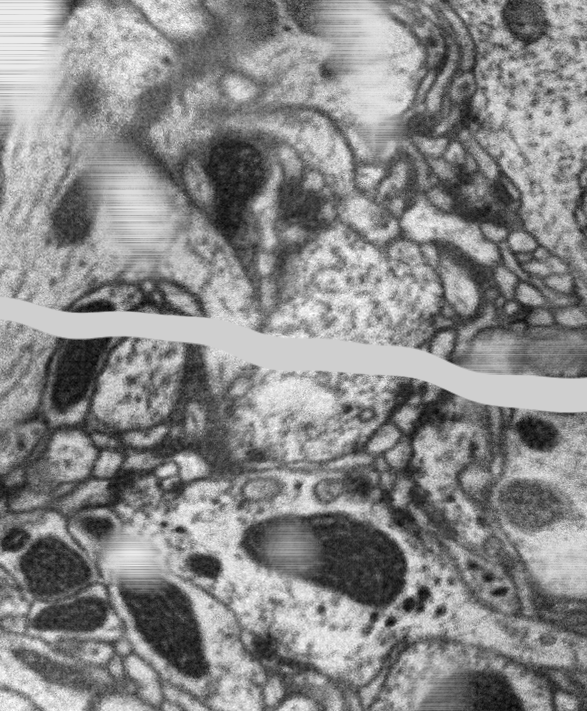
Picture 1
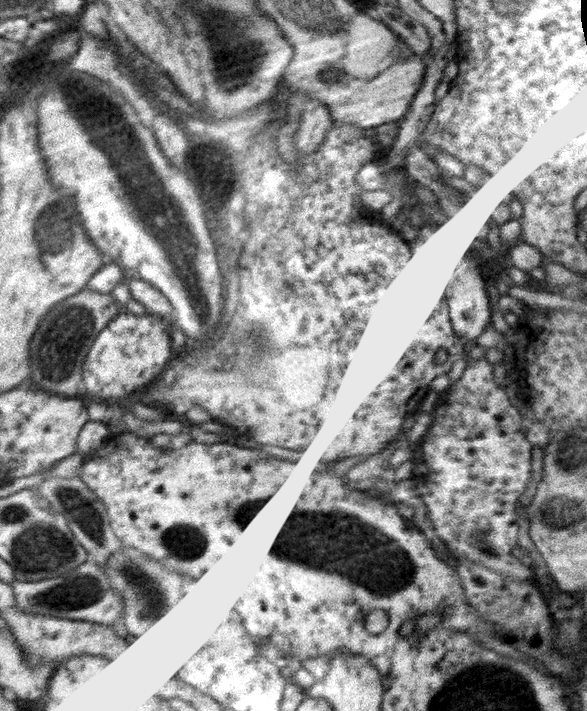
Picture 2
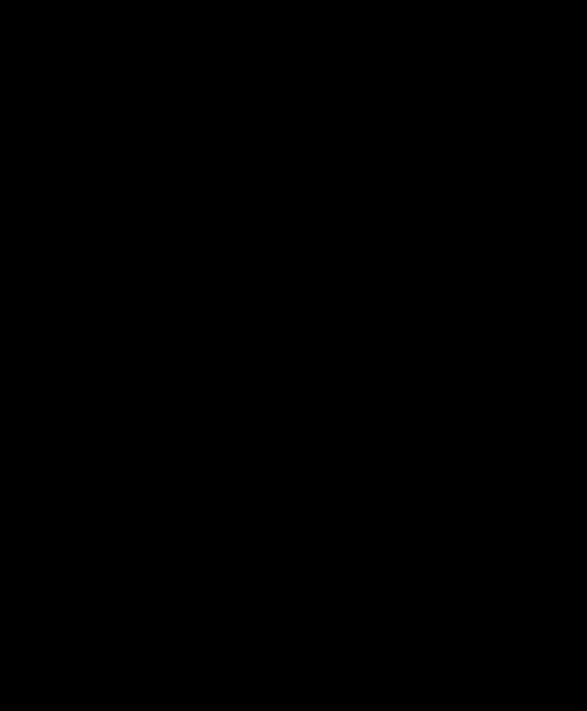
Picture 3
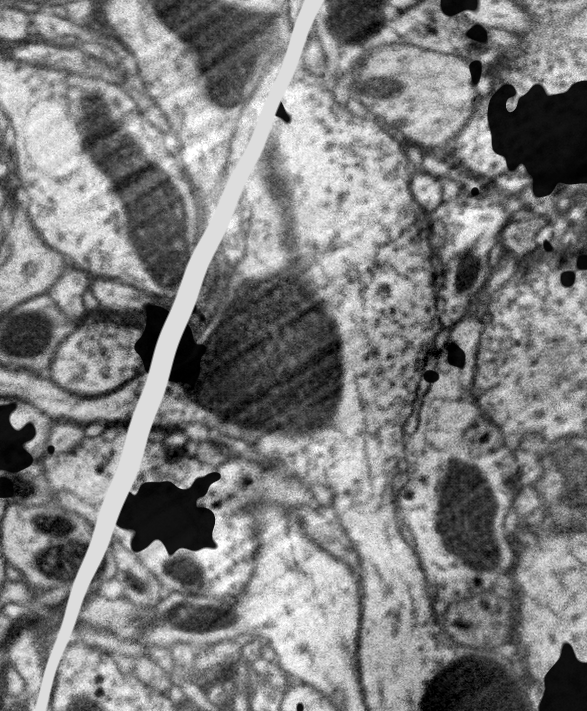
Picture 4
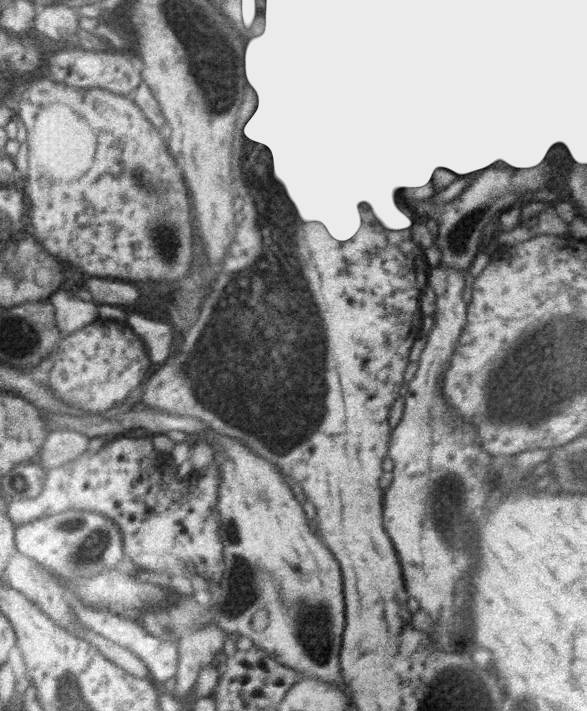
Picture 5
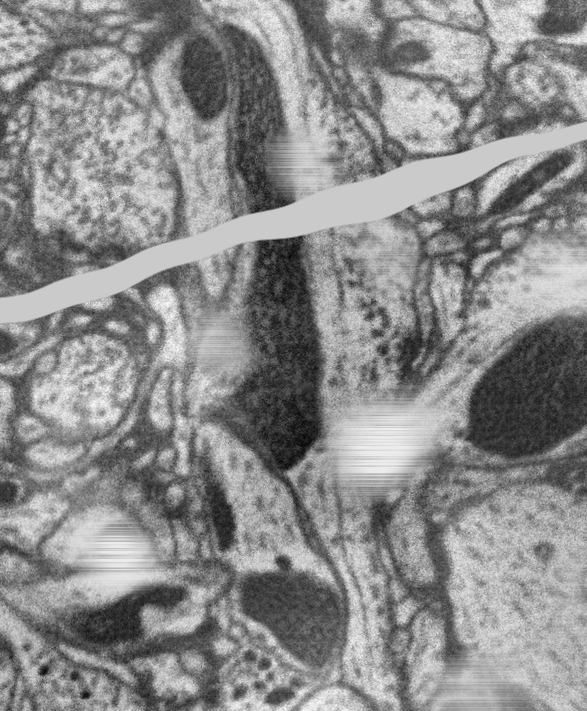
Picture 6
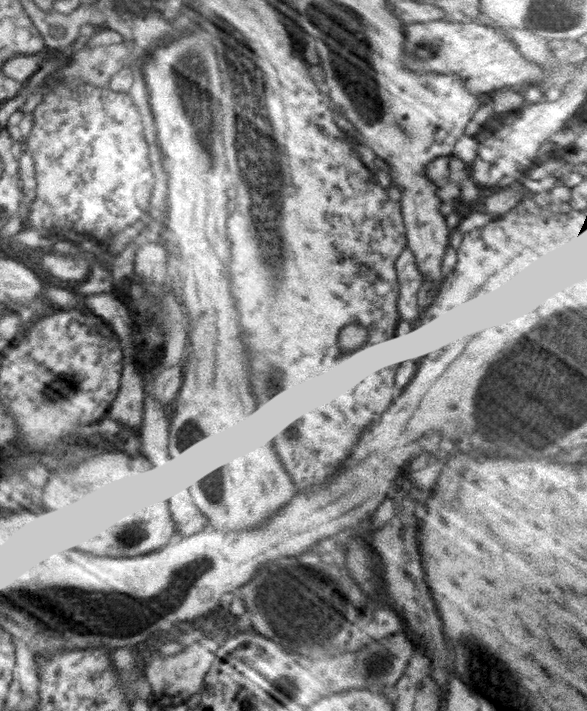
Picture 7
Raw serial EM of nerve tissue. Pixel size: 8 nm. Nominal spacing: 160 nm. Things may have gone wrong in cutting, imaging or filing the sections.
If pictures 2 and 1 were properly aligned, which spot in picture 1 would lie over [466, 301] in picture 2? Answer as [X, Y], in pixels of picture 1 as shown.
[456, 269]

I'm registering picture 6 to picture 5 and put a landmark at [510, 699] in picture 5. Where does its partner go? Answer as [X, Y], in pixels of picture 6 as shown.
[512, 708]

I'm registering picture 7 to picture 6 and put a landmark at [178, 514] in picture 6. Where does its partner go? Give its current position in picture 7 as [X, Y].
[181, 513]

